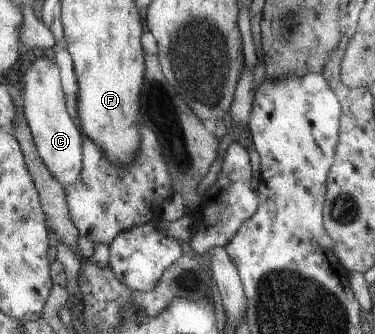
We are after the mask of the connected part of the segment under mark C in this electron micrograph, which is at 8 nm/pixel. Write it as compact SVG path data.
M39 56L31 59L23 76L24 108L28 116L39 154L45 160L55 178L66 187L81 180L81 127L71 116L64 77L60 66L51 57Z

